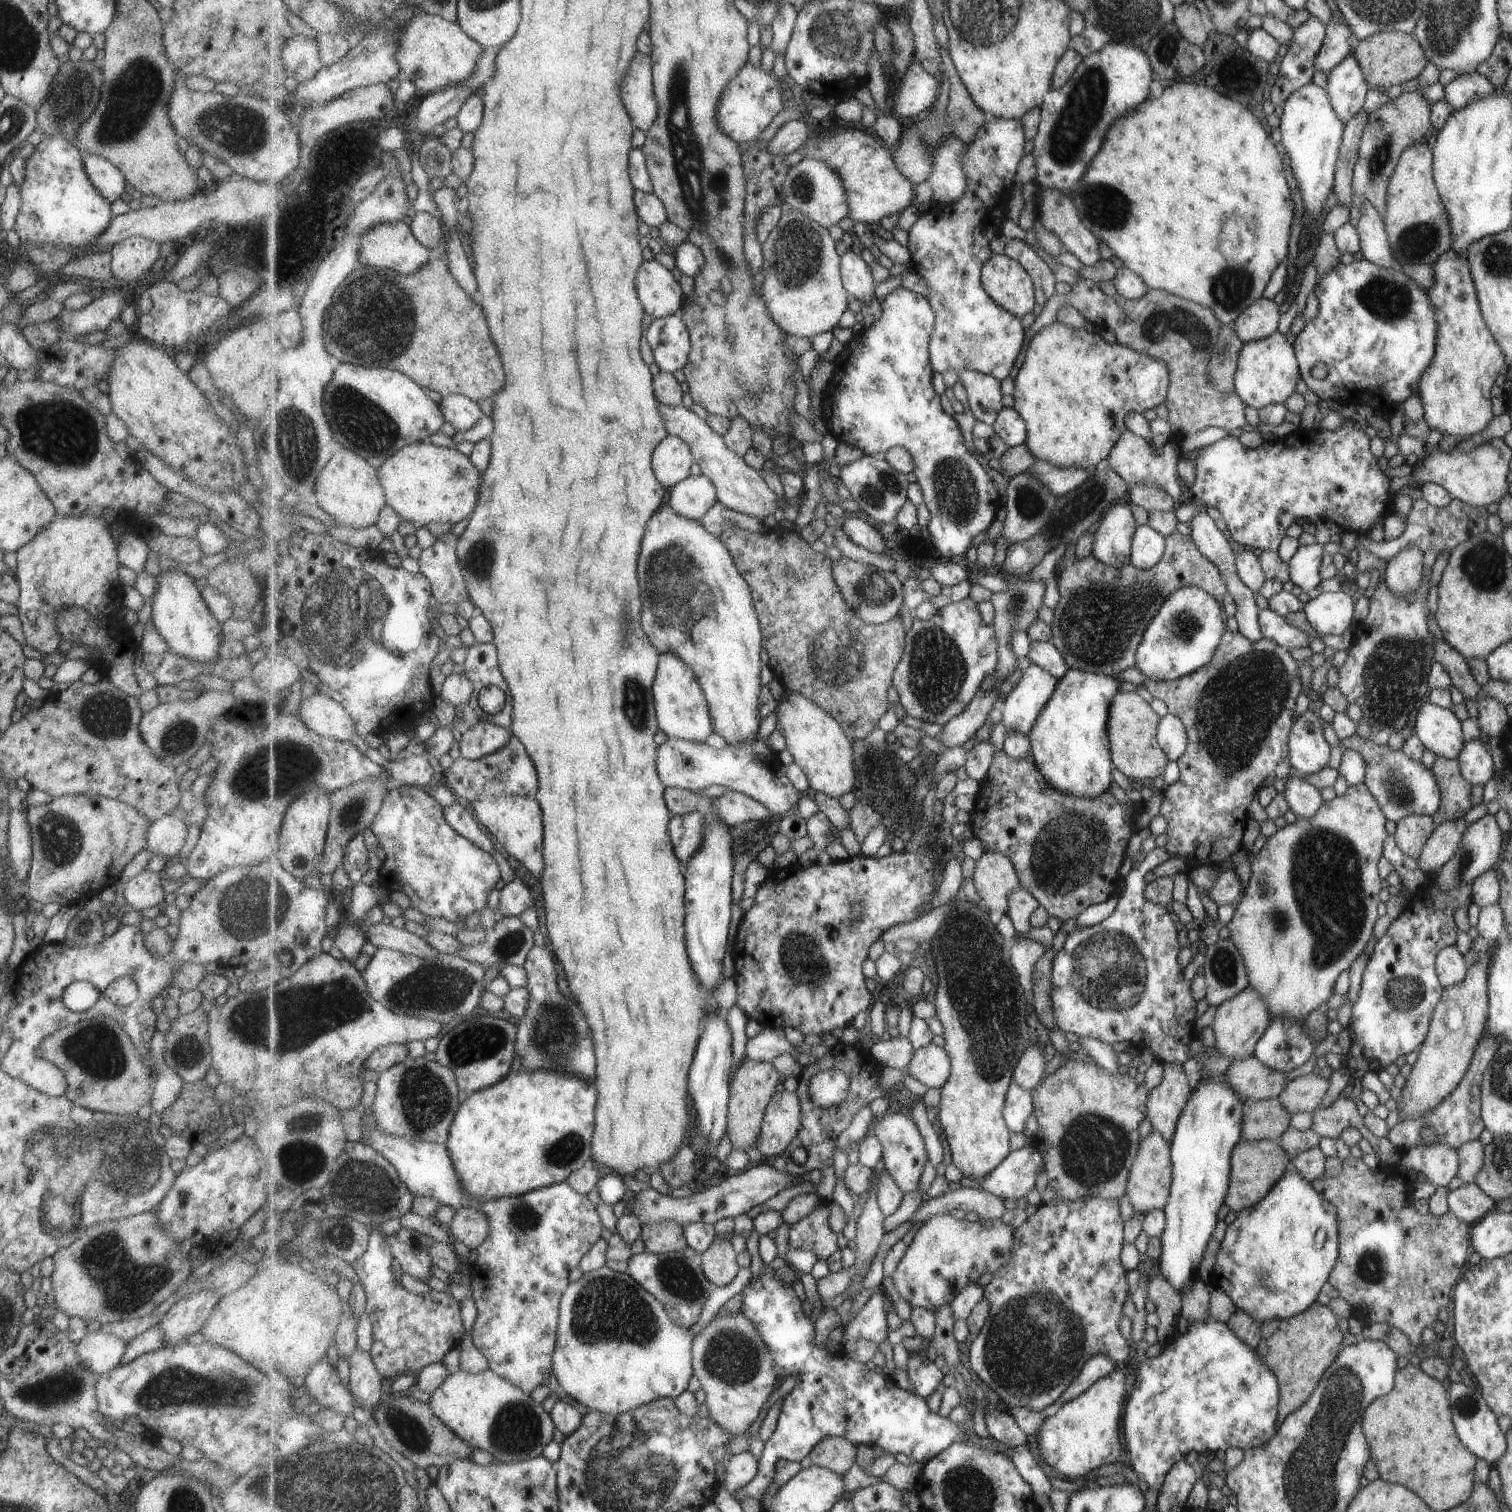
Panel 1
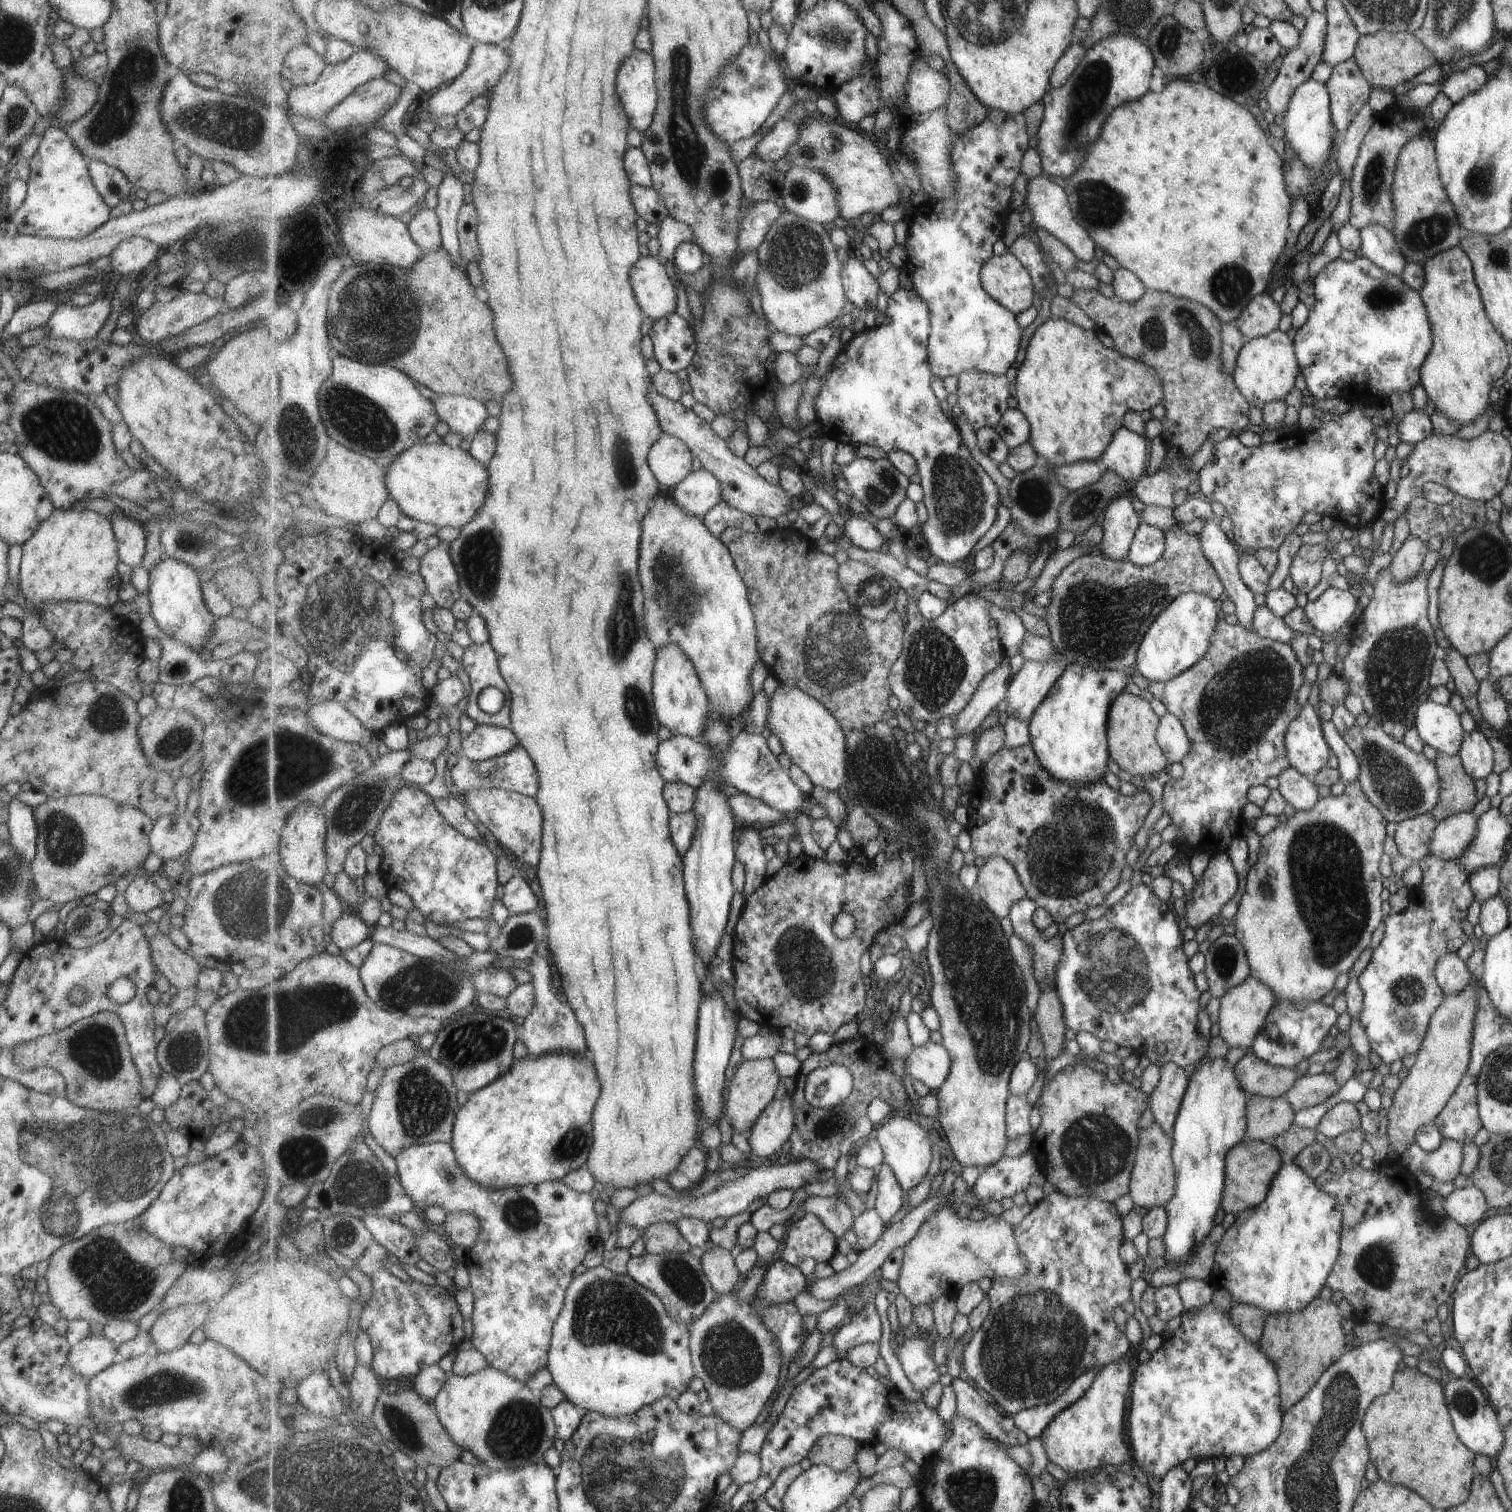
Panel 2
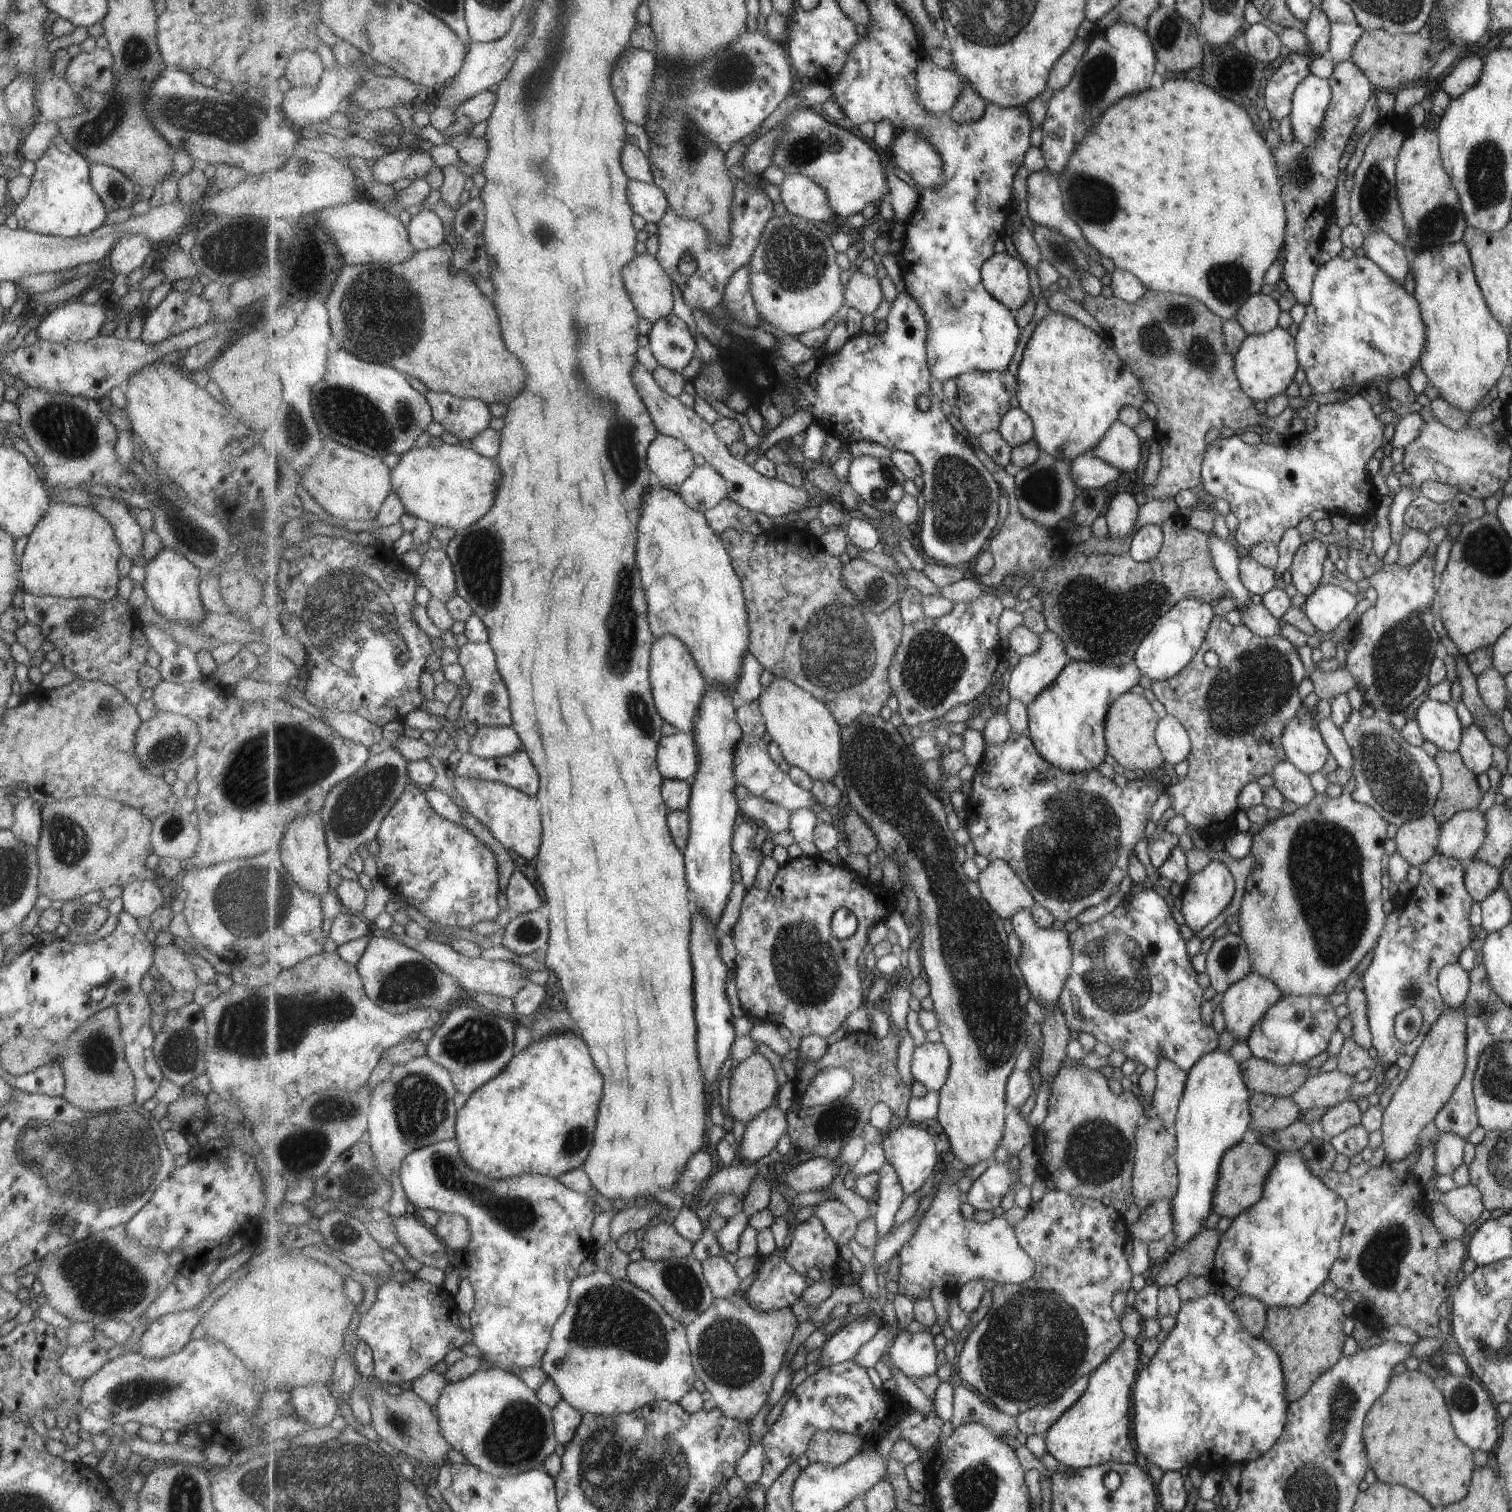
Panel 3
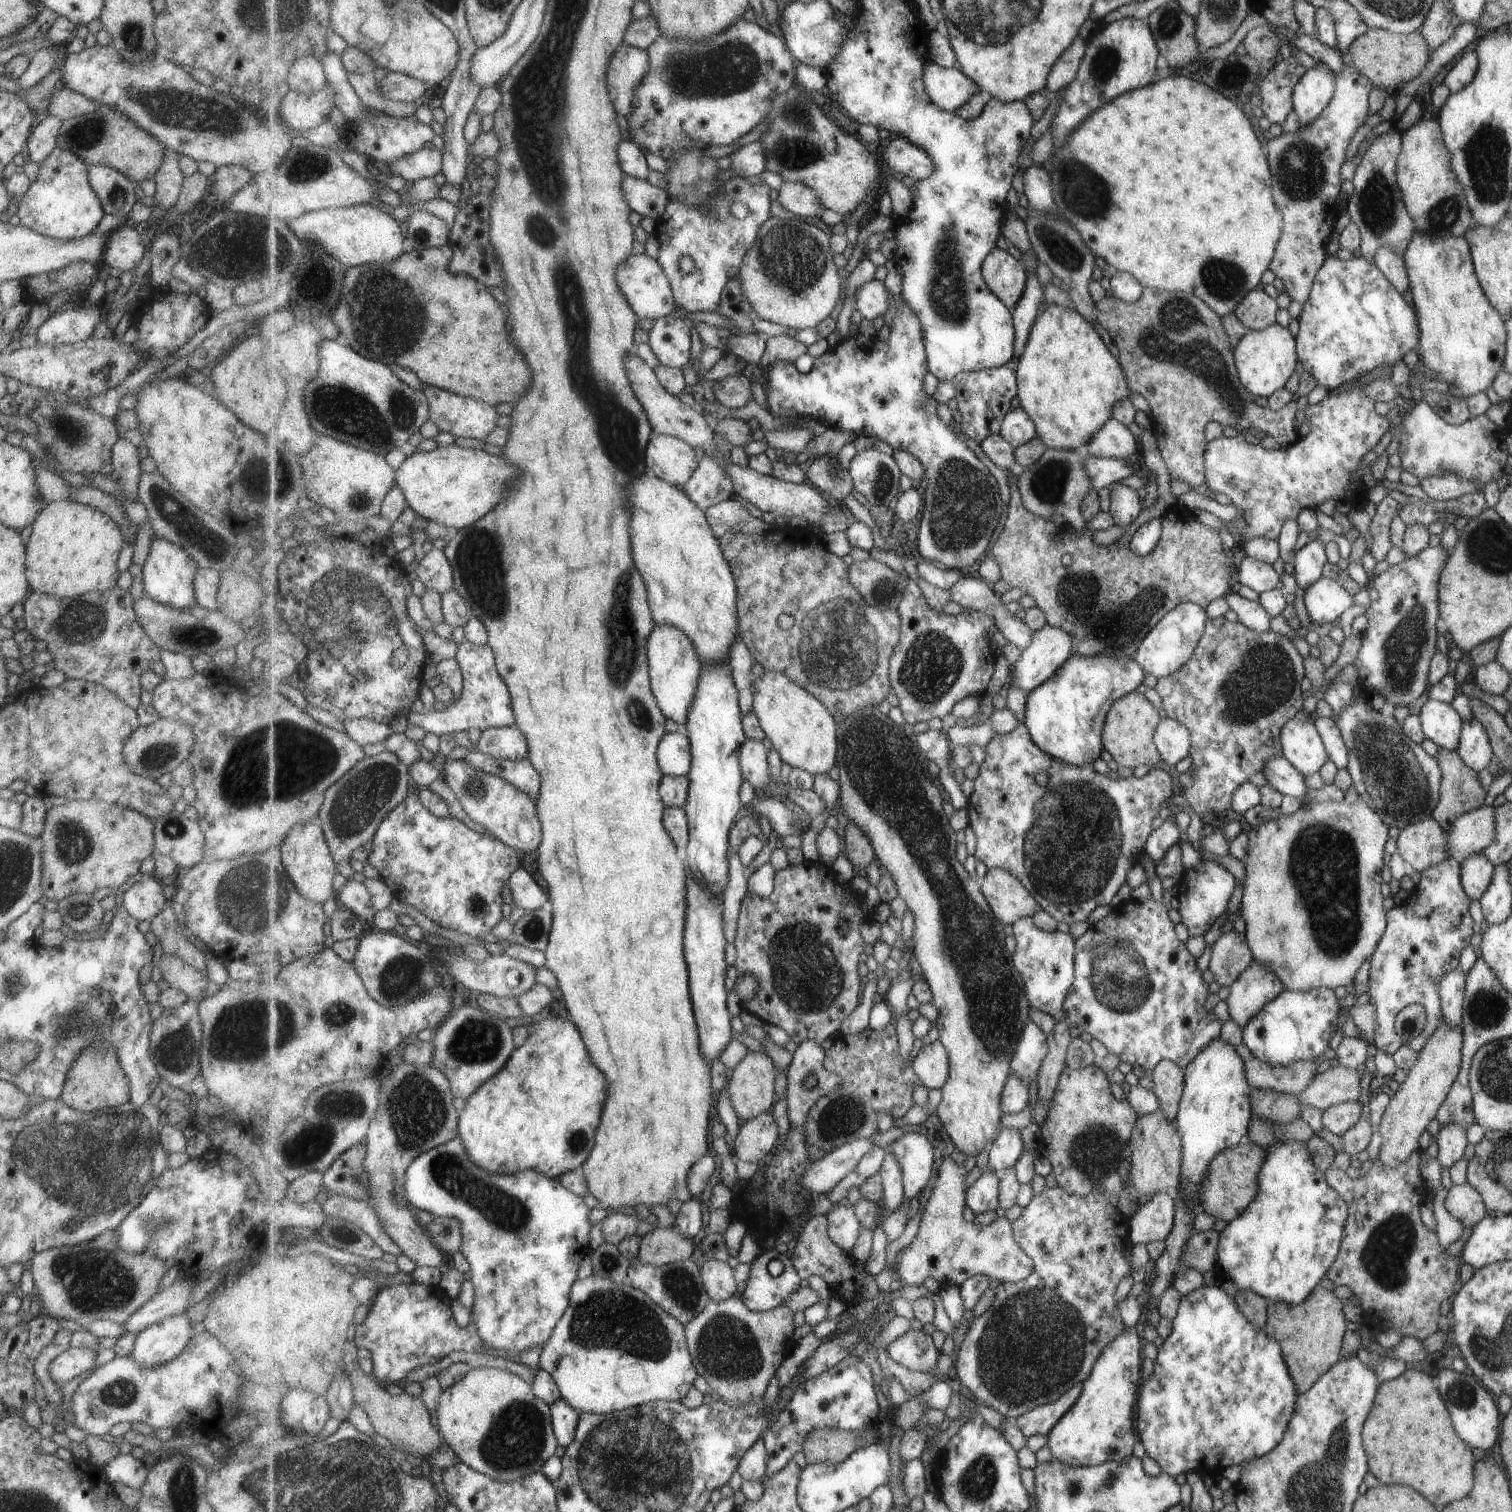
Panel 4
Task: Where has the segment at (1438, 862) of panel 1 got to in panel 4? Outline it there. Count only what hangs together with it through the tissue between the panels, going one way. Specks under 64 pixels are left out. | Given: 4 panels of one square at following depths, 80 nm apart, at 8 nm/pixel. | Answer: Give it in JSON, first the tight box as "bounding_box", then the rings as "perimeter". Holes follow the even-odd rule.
{"bounding_box":[1445,804,1495,859],"perimeter":[[[1483,804],[1464,812],[1445,829],[1449,856],[1458,852],[1464,859],[1470,854],[1482,852],[1495,834],[1494,810],[1493,805]]]}

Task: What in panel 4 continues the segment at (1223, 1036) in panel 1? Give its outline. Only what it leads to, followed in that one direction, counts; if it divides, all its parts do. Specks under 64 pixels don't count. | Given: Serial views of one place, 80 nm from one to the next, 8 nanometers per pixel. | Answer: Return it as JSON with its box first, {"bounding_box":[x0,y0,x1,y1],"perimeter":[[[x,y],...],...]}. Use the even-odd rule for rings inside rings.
{"bounding_box":[1224,959,1283,1028],"perimeter":[[[1252,959],[1229,985],[1229,994],[1224,1000],[1229,1018],[1243,1028],[1263,1005],[1273,1001],[1283,989],[1283,982],[1267,965]]]}

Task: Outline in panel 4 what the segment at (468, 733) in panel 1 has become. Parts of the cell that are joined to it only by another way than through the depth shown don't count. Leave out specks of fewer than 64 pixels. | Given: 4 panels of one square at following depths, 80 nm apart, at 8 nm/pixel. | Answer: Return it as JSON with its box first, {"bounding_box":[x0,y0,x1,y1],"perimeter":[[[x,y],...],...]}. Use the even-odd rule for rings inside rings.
{"bounding_box":[475,726,529,759],"perimeter":[[[517,726],[491,727],[482,731],[475,750],[500,759],[529,758],[527,738]]]}

